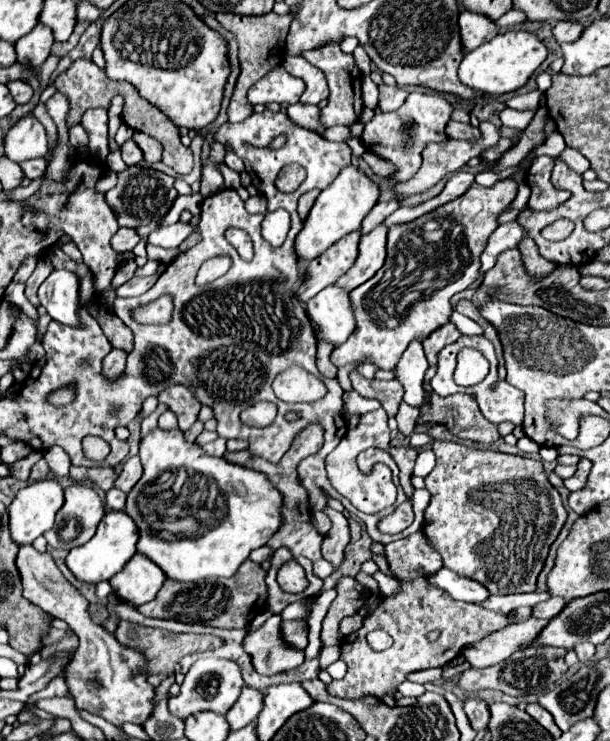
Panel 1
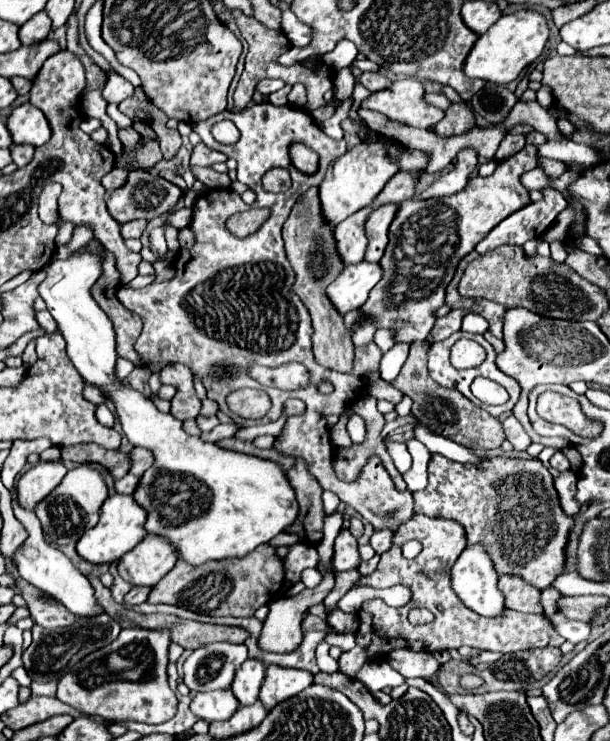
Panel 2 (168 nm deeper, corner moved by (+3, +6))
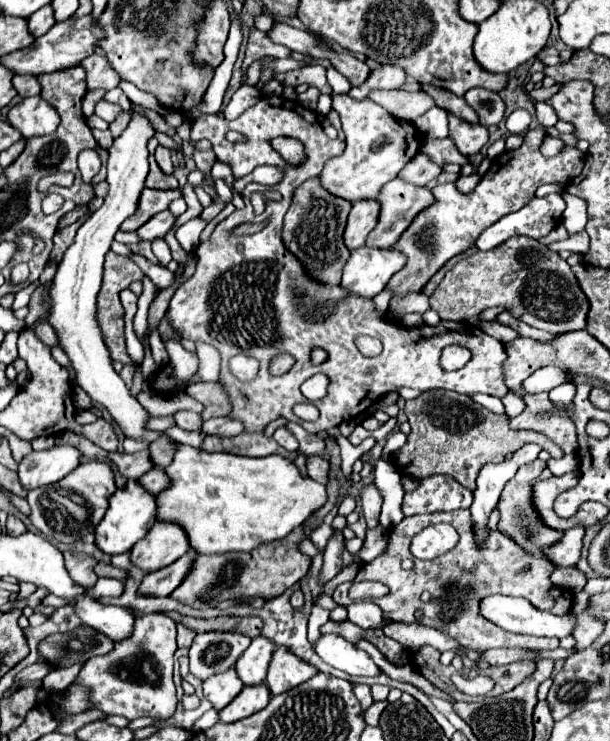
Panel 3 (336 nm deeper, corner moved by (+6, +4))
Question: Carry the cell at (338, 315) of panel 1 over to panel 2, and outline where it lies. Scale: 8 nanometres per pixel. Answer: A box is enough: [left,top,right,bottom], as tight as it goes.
[326,262,382,316]

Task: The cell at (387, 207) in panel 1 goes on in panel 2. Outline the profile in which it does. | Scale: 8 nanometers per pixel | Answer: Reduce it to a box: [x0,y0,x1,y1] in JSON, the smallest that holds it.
[372,172,416,210]

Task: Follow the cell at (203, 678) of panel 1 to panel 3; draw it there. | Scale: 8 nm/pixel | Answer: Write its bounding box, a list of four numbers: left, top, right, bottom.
[191,632,251,680]

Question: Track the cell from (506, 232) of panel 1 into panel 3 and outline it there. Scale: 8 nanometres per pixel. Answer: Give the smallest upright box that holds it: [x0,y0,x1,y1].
[477,196,565,250]

